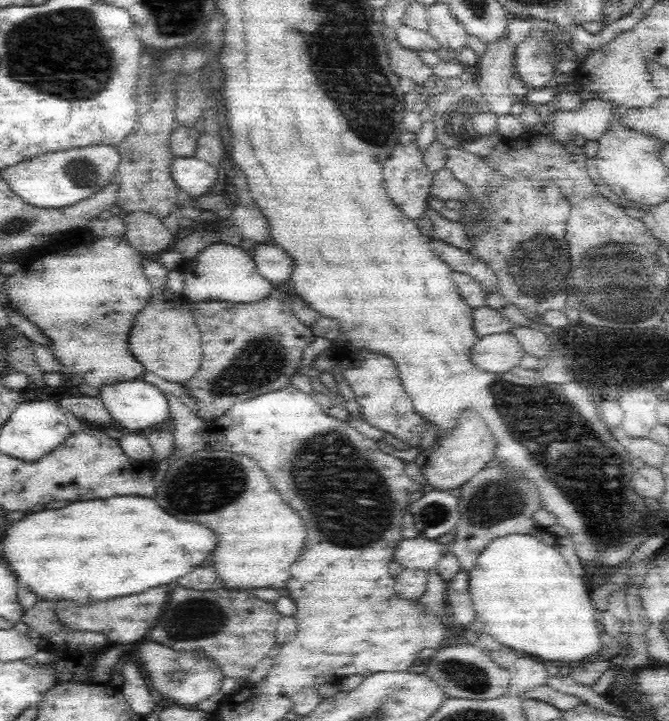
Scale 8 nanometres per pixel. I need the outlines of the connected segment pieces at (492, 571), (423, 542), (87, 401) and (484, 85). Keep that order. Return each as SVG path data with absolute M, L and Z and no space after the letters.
M509 534L494 540L476 561L469 574L469 595L475 616L483 620L483 629L502 646L519 655L530 656L546 664L566 662L574 665L594 658L602 646L602 625L590 599L584 580L572 574L560 552L529 534Z
M424 537L408 538L396 546L393 560L404 569L427 571L436 569L438 561L450 549L449 546L426 540Z
M70 394L69 397L58 399L57 402L62 411L75 416L81 422L95 422L100 425L108 424L108 426L116 424L116 421L112 419L112 415L102 405L98 397L92 398L86 395L74 396L74 394Z
M507 14L506 17L508 17L508 34L498 42L492 42L487 46L478 65L478 76L475 78L479 91L488 103L490 112L496 114L497 117L510 114L510 109L516 101L515 97L511 95L508 85L511 77L515 76L515 50L526 37L532 36L534 33L532 18L522 18L513 16L513 14Z

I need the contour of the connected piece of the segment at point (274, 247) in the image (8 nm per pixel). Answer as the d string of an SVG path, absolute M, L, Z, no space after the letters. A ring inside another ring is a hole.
M272 242L259 244L252 251L251 257L254 259L260 276L276 287L287 288L291 280L293 262L283 248Z

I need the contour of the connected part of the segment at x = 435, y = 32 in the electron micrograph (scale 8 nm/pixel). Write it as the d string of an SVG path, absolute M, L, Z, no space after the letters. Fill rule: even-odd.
M439 1L431 5L428 7L427 15L429 24L427 31L442 48L460 52L464 47L468 47L466 38L469 34L445 3Z

